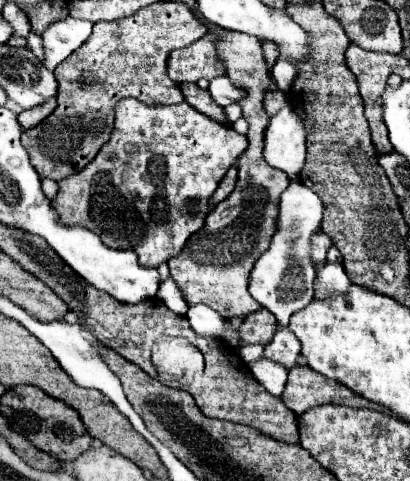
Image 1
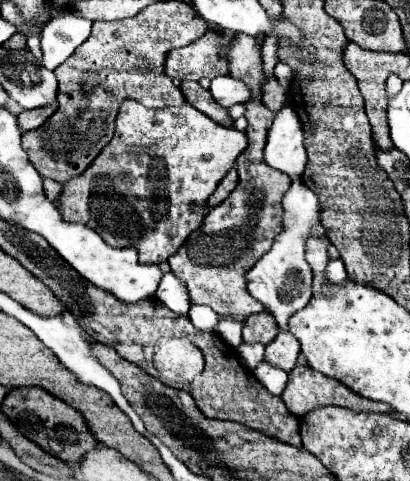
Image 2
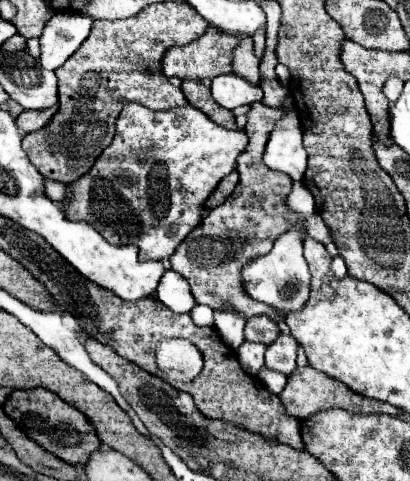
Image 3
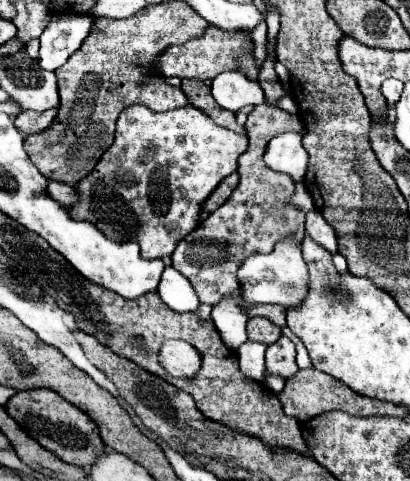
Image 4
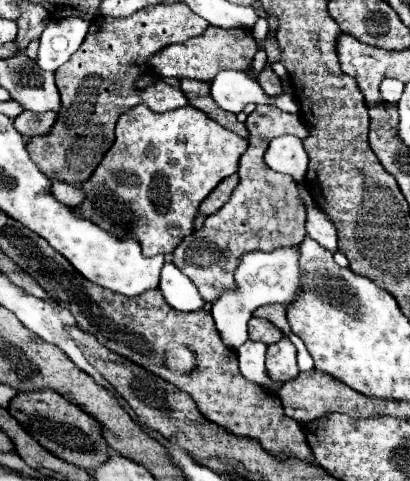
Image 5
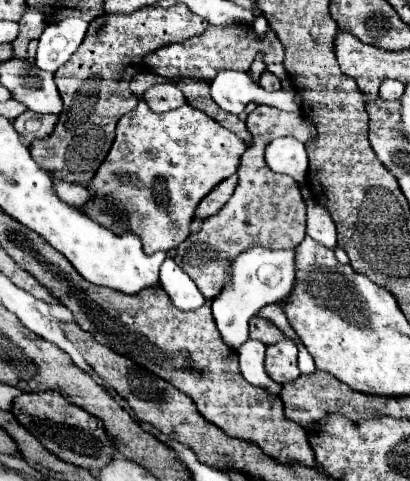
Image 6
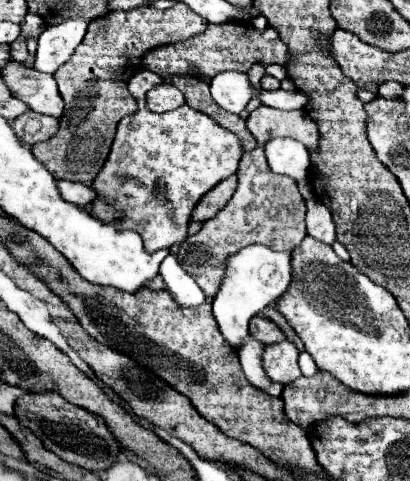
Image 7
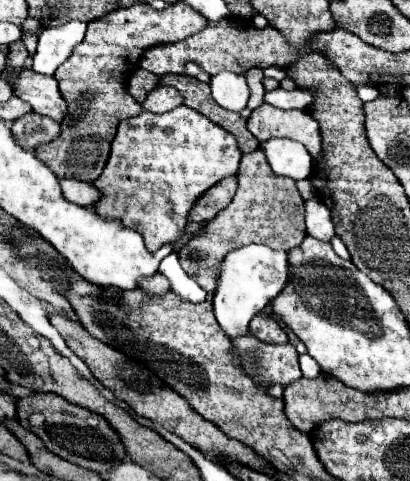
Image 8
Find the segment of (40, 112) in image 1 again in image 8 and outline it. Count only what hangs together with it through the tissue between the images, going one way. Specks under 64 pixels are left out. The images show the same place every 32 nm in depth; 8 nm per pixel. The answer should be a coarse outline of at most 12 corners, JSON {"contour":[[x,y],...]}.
{"contour":[[32,112],[14,122],[24,150],[52,142],[60,124]]}

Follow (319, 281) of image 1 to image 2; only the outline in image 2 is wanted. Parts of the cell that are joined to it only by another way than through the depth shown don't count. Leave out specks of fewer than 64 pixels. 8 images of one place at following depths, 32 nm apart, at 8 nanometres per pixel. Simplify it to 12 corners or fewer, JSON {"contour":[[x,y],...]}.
{"contour":[[340,258],[328,264],[326,280],[342,284],[348,280]]}

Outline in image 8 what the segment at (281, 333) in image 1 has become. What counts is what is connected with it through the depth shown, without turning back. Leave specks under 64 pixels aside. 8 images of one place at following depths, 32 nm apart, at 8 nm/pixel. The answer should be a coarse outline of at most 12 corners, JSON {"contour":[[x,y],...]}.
{"contour":[[252,332],[232,342],[234,364],[242,372],[244,352],[256,360],[264,384],[288,386],[302,378],[292,344],[266,344]]}

